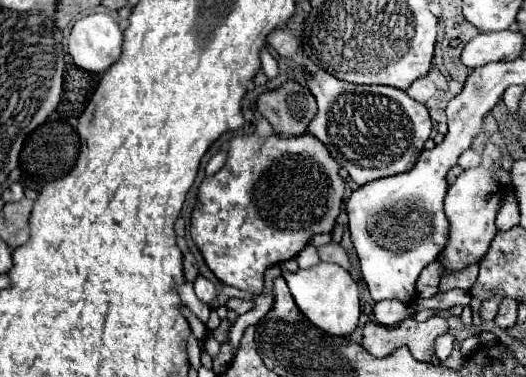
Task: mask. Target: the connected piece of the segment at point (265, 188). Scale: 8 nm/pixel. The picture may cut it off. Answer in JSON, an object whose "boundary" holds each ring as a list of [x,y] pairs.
{"boundary":[[[257,135],[235,137],[229,141],[225,165],[199,185],[199,203],[191,215],[191,235],[219,281],[237,289],[261,293],[267,267],[297,257],[313,235],[333,231],[341,213],[343,191],[345,185],[339,177],[339,163],[313,135],[271,135],[267,139]]]}

